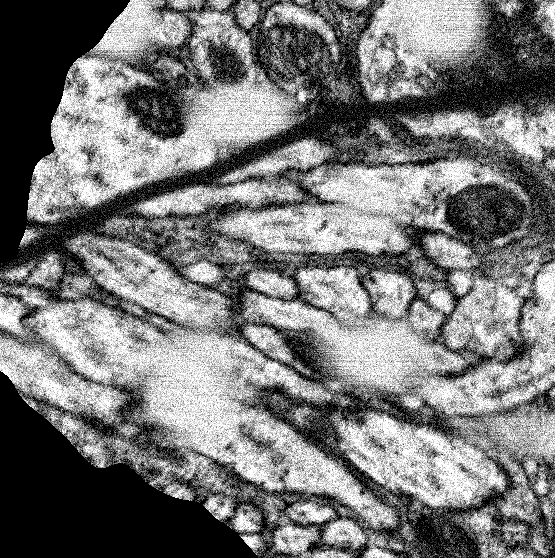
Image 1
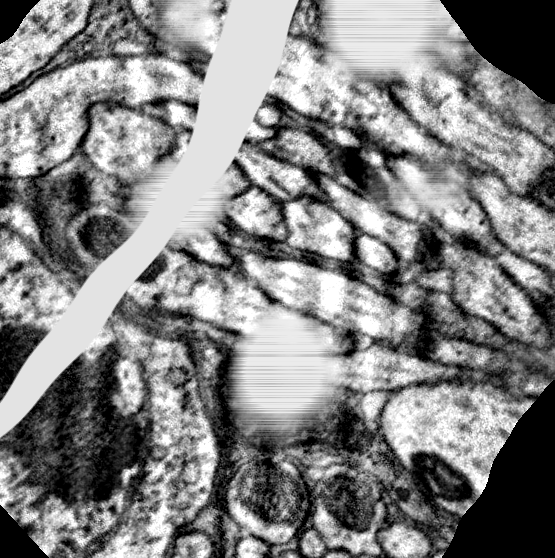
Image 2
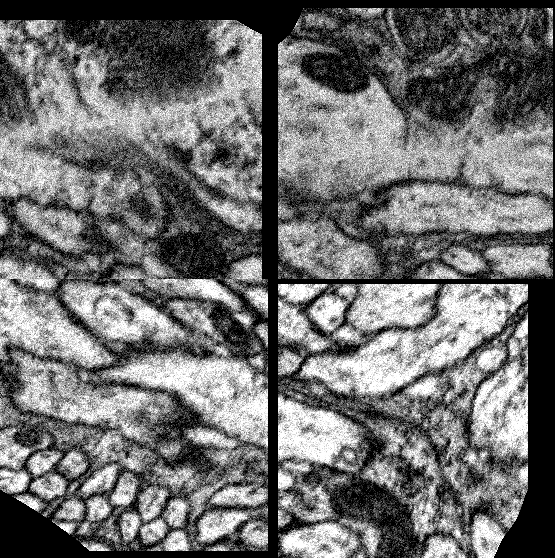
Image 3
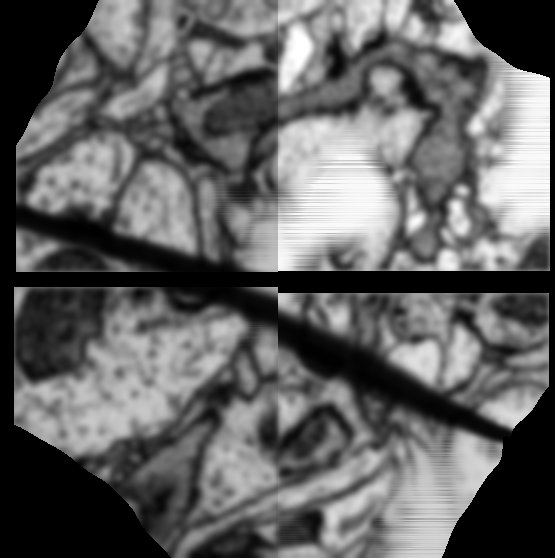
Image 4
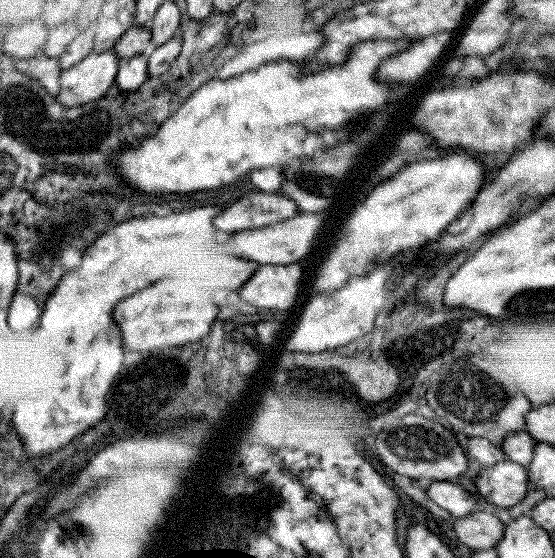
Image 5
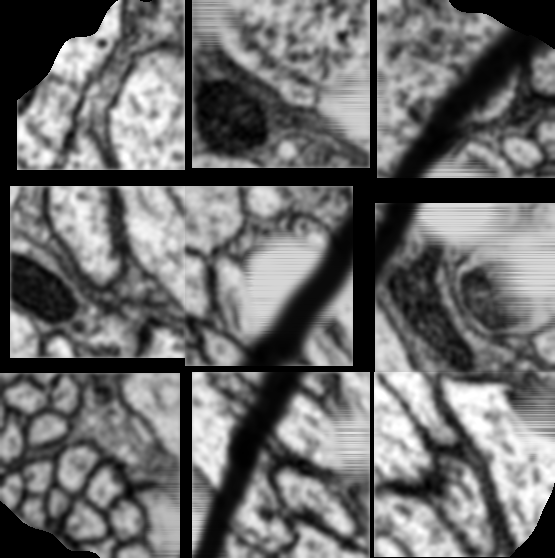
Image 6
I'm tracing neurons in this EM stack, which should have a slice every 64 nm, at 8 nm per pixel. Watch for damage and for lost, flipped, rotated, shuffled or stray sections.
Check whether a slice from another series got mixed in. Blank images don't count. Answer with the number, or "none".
4

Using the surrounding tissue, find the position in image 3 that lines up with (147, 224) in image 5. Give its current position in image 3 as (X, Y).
(343, 391)

